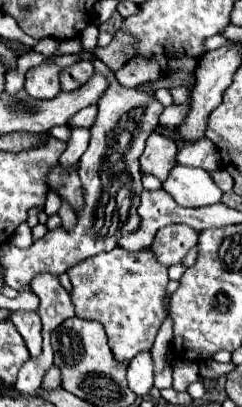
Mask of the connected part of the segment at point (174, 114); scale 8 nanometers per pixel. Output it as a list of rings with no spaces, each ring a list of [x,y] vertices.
[[[169,106],[159,116],[159,122],[165,128],[175,128],[175,126],[179,126],[179,122],[183,122],[183,114],[187,114],[187,106]]]

